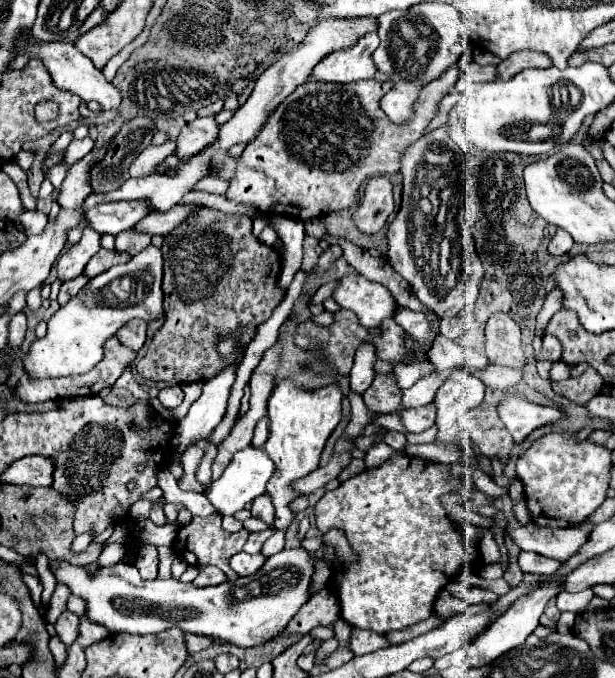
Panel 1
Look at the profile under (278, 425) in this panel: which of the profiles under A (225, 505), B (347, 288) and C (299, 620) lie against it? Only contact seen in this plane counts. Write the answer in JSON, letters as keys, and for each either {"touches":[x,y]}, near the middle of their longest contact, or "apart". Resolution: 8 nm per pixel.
{"A":{"touches":[273,467]},"B":"apart","C":"apart"}

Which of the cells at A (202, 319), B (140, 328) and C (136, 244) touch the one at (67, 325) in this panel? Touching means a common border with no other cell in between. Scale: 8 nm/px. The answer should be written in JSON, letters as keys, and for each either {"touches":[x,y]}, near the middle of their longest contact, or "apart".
{"A":{"touches":[162,281]},"B":{"touches":[128,321]},"C":{"touches":[141,250]}}

